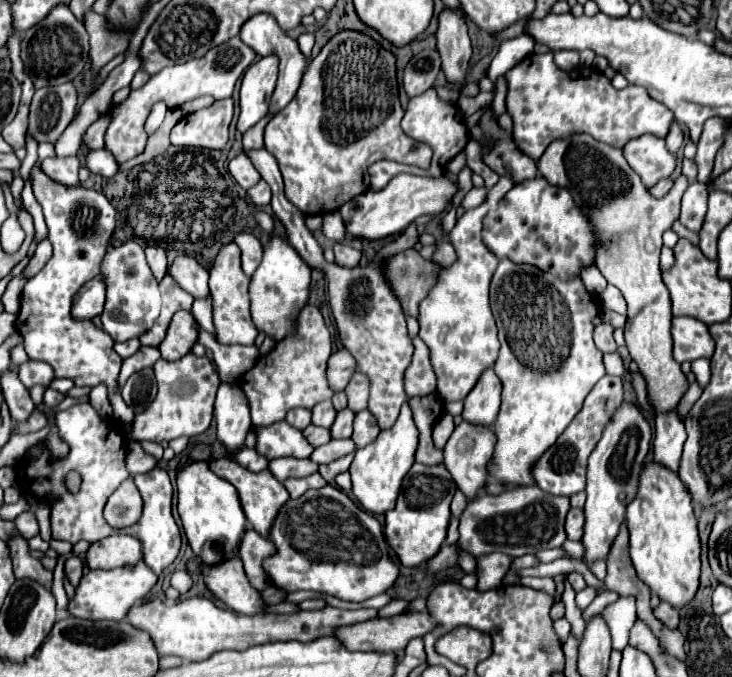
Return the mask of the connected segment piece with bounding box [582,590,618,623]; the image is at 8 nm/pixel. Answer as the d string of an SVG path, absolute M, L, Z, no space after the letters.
M612 590L601 591L592 603L583 611L582 615L587 623L593 616L601 613L609 604L618 599L618 594Z

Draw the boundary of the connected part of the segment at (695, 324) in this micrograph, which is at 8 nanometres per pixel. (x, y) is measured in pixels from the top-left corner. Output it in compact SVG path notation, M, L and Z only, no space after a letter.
M676 316L672 320L672 356L678 364L694 362L698 358L712 358L714 340L708 334L708 326L690 316Z

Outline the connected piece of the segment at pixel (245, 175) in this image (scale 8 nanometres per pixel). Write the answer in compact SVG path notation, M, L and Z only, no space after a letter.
M244 152L230 160L228 170L230 170L232 178L234 178L244 190L252 188L252 186L260 180L260 174L254 170L254 164L250 164L250 158L248 158Z

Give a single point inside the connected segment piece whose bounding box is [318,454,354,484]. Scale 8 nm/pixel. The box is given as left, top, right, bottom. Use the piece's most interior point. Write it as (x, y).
(329, 471)

